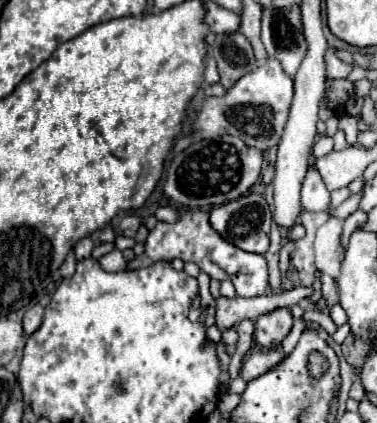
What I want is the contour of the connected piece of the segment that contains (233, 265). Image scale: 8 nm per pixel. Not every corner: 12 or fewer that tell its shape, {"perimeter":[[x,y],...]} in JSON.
{"perimeter":[[208,212],[158,222],[132,270],[192,260],[238,296],[268,288],[264,256],[220,240]]}

